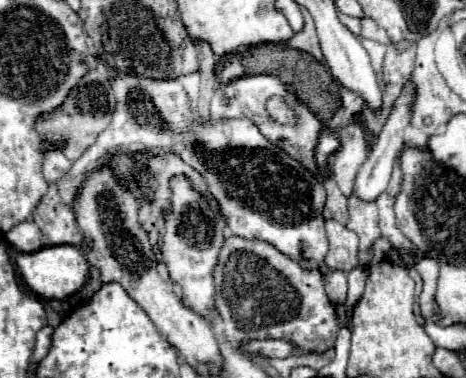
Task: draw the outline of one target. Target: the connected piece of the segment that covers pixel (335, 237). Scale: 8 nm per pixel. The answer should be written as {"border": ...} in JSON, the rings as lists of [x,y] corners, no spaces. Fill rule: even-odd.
{"border":[[[326,219],[326,237],[328,237],[328,253],[326,253],[326,267],[336,271],[350,271],[356,267],[356,253],[358,253],[358,235],[338,223],[336,219]]]}

